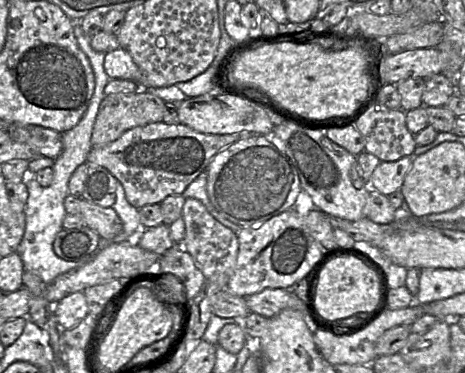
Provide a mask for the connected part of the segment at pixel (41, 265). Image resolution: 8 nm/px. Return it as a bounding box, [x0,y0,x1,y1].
[17,20,110,284]

